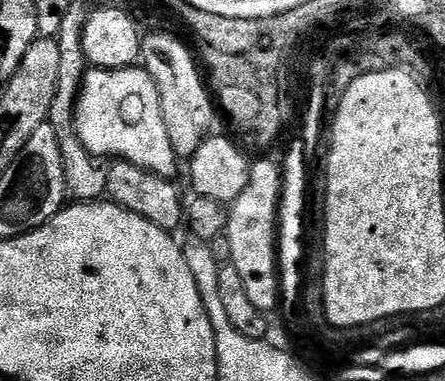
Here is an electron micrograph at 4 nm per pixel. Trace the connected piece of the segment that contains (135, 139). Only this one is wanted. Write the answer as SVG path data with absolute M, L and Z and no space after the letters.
M135 64L123 70L87 69L86 77L82 80L82 90L78 93L74 123L80 140L95 158L131 162L140 168L151 170L161 178L175 177L174 173L178 170L180 160L172 152L172 140L168 140L168 128L164 128L160 92L152 76L141 65Z

